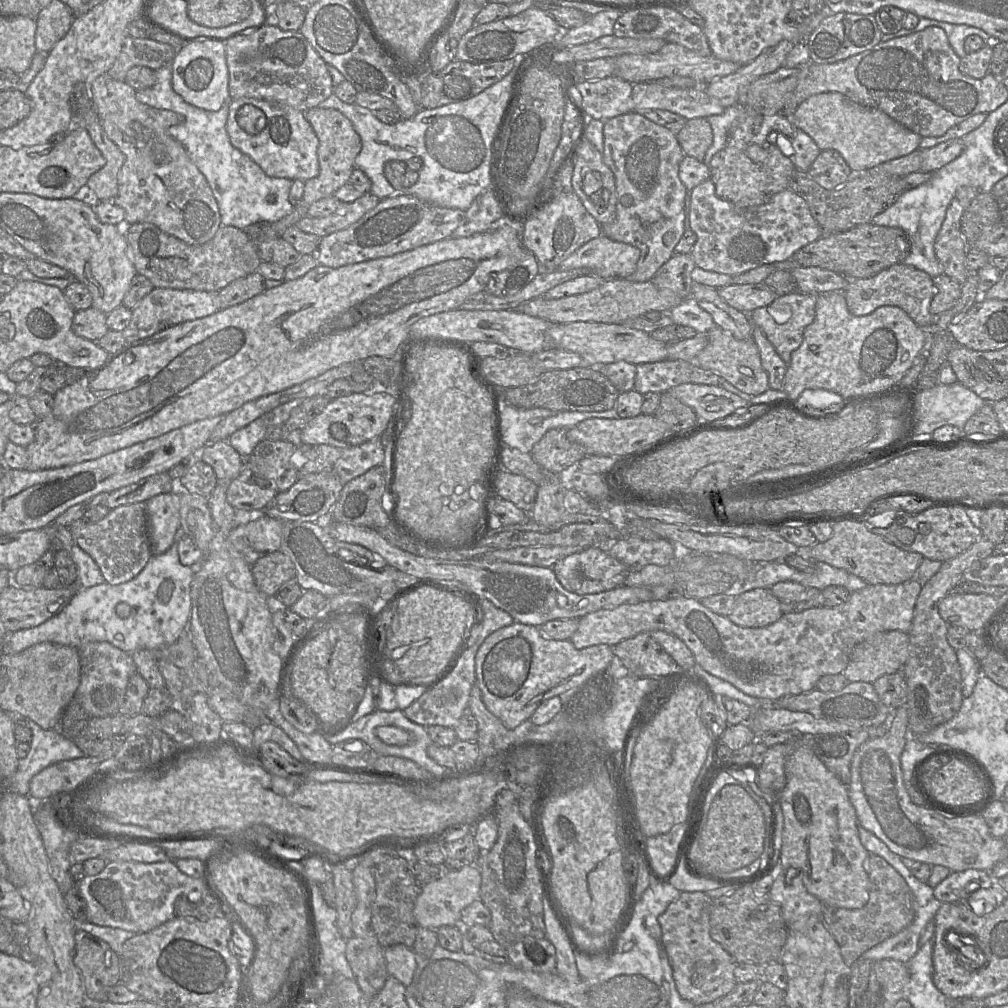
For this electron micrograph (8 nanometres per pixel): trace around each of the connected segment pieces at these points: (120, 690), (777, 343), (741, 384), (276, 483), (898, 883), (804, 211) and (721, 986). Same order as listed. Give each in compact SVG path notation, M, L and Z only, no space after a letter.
M87 642L77 648L80 657L80 683L73 699L89 717L107 717L118 713L125 697L129 678L136 673L131 654L109 642Z
M794 291L780 295L771 304L757 308L748 314L753 327L756 326L763 331L776 352L786 362L787 368L791 353L802 343L804 330L814 321L816 299L817 295Z
M716 327L707 333L708 343L695 359L700 367L710 370L727 380L738 390L757 396L769 387L769 376L763 369L759 349L752 339L737 339Z
M262 440L253 450L253 452L246 458L246 469L251 471L255 477L258 479L264 480L272 487L274 487L277 492L283 492L288 490L293 484L299 479L299 470L294 467L291 463L291 456L295 450L295 447L292 442L288 440Z
M870 853L865 860L870 881L869 900L859 909L823 905L822 920L838 943L842 958L852 966L861 955L908 927L914 919L914 896L904 878L885 859Z
M711 178L692 190L690 228L697 236L691 251L696 266L706 271L730 276L735 276L765 264L776 264L792 260L792 257L798 250L816 241L823 235L821 226L811 214L804 196L787 188L775 194L762 205L739 208L716 195L715 185Z
M681 892L679 898L670 903L664 913L658 917L662 931L662 945L672 967L677 991L682 999L691 1002L696 1007L716 1002L720 998L730 994L737 985L734 976L736 961L710 936L709 920L711 905L712 898L705 892Z

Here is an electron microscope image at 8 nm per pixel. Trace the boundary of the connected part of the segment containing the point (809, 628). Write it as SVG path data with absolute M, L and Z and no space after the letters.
M916 578L895 585L868 584L864 589L851 592L849 599L839 606L785 613L775 623L762 628L737 626L728 617L714 613L700 600L688 596L622 604L579 618L578 628L570 641L577 649L598 644L615 646L642 632L665 631L680 638L692 651L696 663L708 673L731 683L749 696L759 698L761 702L773 702L787 695L809 693L816 689L821 677L842 673L849 663L854 647L872 635L893 630L908 633L912 627L915 605L921 589L922 583Z

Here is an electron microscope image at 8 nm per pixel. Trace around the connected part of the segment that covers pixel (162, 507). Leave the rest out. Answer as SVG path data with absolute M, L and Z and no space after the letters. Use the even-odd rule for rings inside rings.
M180 489L158 494L145 502L151 554L165 553L180 527Z

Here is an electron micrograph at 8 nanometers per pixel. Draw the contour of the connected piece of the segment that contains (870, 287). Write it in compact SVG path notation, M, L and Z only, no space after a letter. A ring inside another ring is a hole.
M904 263L894 264L868 278L850 279L843 293L848 310L855 316L868 315L881 306L897 306L925 330L929 329L935 320L930 311L931 301L936 293L933 278L928 273Z

